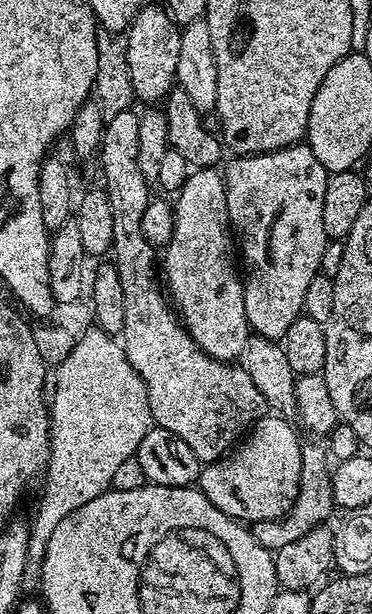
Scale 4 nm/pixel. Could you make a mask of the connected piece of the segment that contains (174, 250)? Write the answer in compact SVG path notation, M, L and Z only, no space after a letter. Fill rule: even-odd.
M214 168L195 169L183 184L182 189L177 191L176 198L178 203L175 201L172 206L174 231L170 237L170 243L164 248L163 254L166 255L163 258L161 255L160 258L160 270L164 275L164 286L168 291L169 301L178 317L182 319L182 325L192 336L192 340L196 340L196 344L205 354L211 354L213 358L218 358L222 362L233 363L241 359L244 344L252 331L250 322L246 318L244 278L236 261L236 239L228 216L226 179Z

